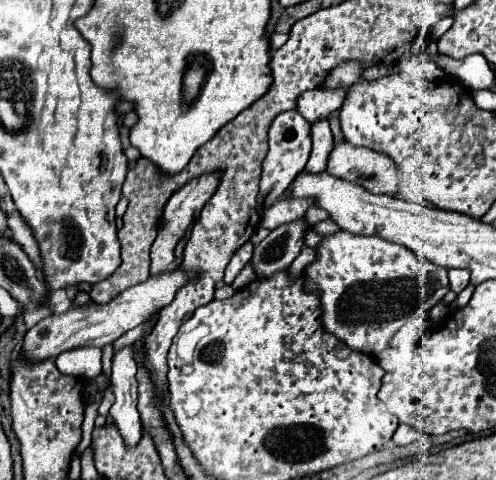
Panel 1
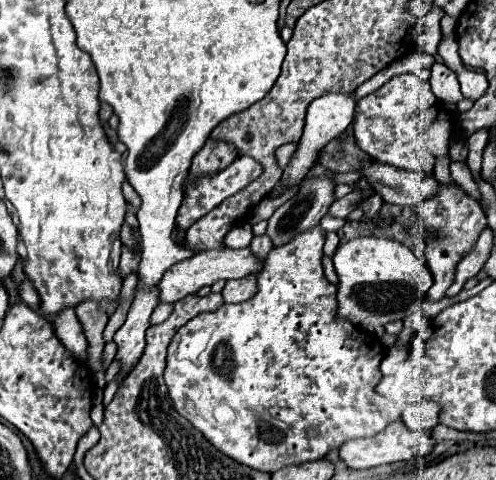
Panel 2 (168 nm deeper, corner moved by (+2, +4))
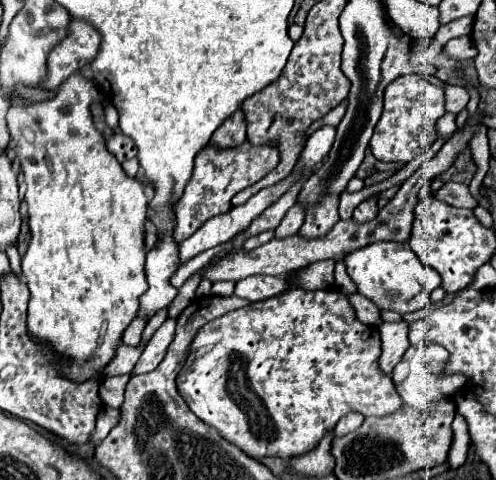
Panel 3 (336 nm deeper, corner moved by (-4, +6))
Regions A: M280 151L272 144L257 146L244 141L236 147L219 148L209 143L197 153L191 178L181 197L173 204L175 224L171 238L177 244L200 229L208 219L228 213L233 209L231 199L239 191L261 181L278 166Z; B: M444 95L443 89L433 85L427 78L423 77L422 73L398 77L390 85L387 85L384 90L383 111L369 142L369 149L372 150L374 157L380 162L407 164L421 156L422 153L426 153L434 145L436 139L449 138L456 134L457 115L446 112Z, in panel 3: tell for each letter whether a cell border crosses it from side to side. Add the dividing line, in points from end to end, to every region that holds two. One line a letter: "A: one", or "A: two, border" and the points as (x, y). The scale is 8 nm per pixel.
A: one
B: two, border (447, 112), (436, 122), (437, 135), (439, 137)

